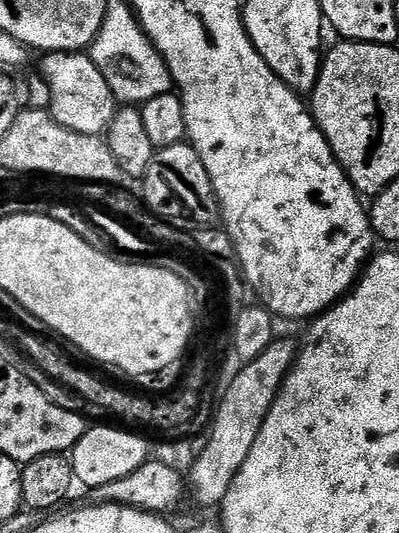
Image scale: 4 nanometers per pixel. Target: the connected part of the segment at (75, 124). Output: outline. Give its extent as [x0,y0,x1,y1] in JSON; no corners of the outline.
[38,52,118,135]

